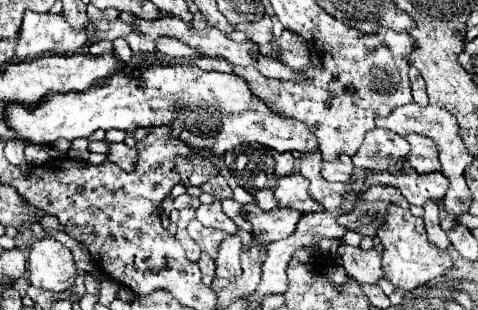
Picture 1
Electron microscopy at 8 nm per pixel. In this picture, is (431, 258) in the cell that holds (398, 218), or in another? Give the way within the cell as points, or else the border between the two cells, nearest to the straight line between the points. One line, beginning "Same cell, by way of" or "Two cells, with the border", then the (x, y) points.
Same cell, by way of (414, 244)

